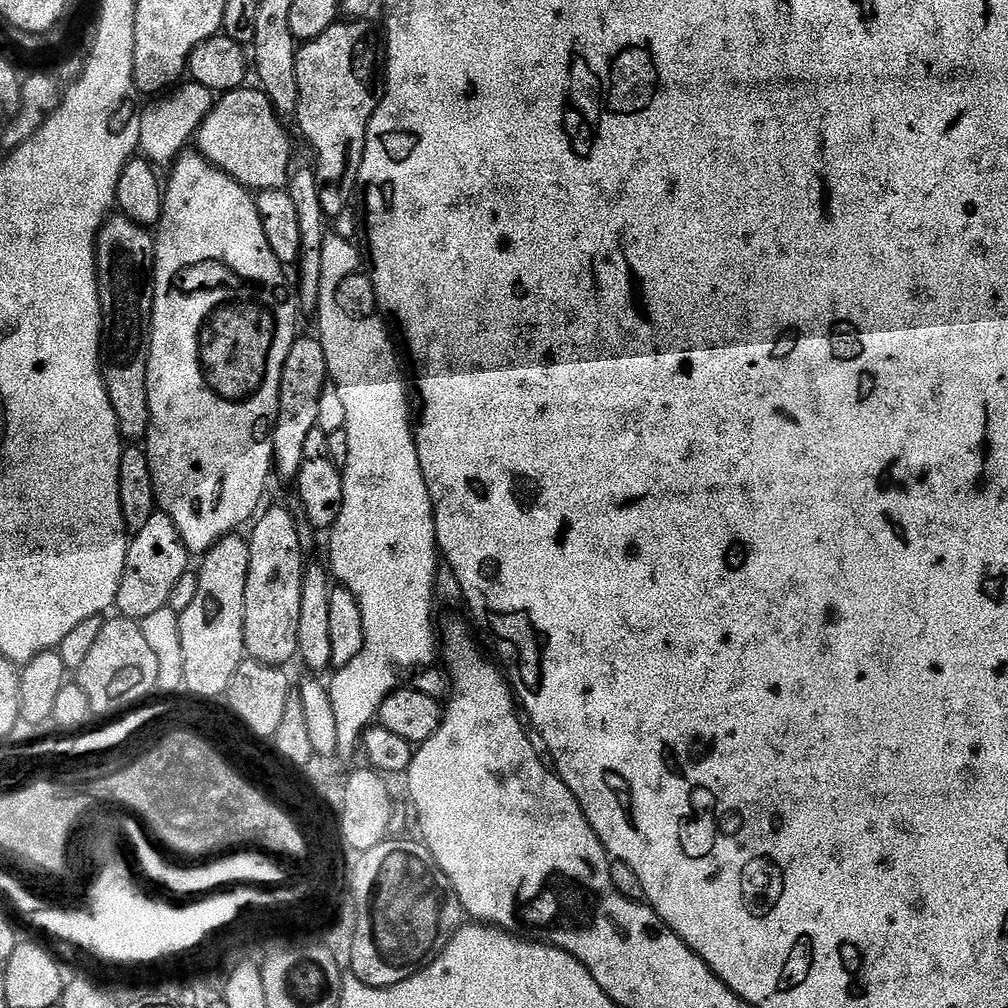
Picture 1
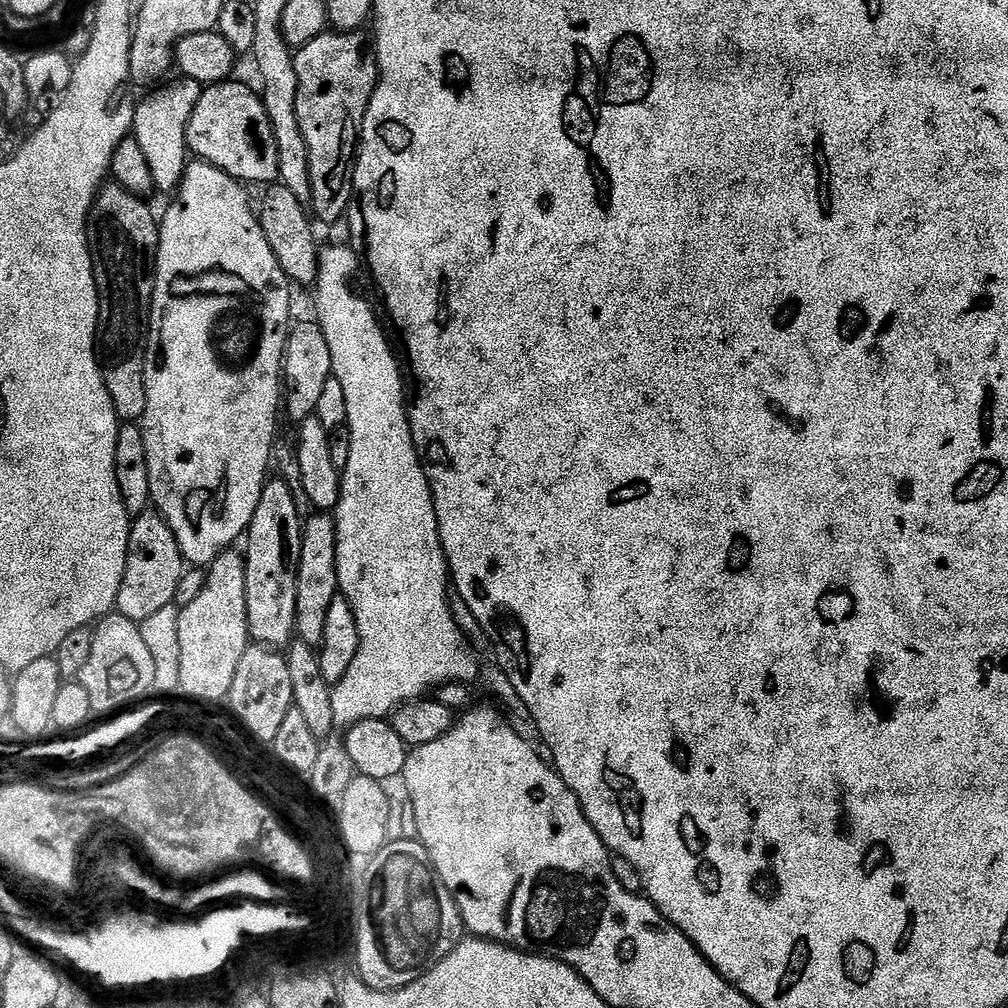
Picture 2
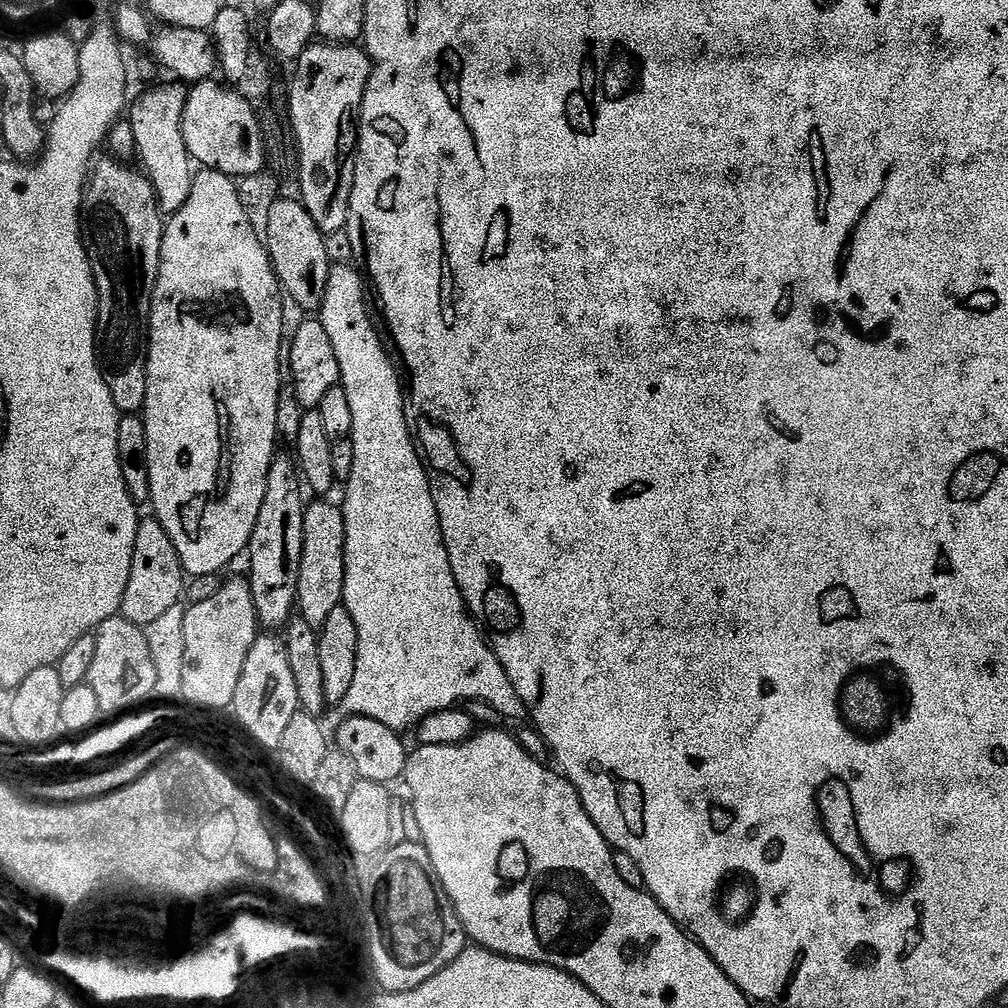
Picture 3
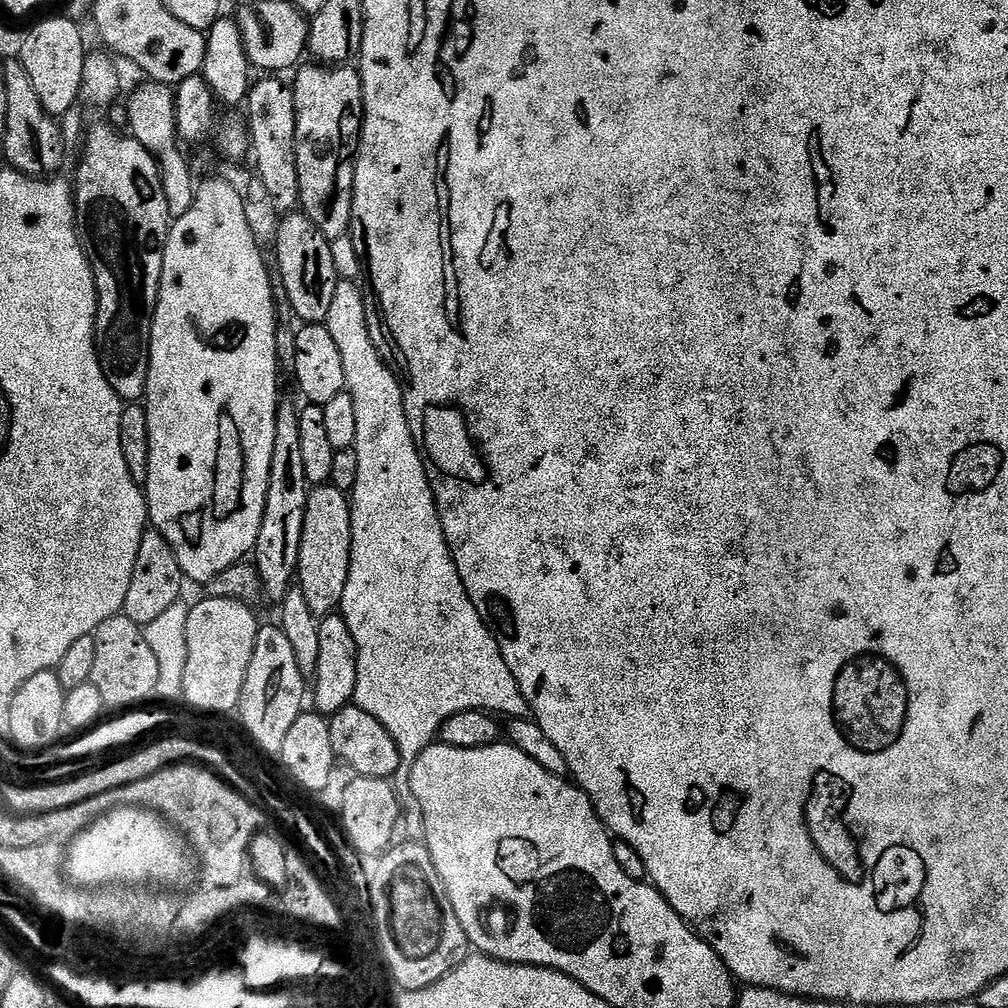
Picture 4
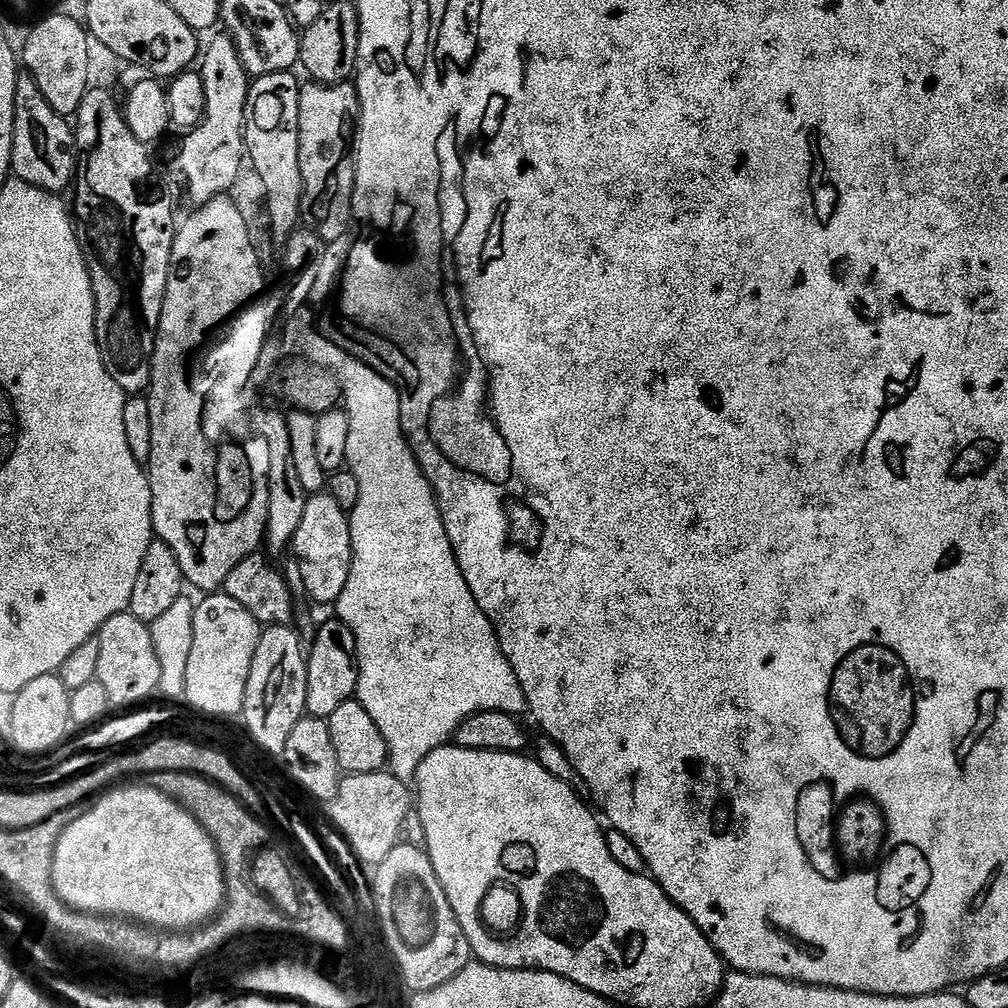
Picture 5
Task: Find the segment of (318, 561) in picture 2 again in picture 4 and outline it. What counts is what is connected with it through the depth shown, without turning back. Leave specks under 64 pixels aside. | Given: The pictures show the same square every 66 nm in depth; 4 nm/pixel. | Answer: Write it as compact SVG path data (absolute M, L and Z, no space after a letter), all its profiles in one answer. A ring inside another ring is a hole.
M316 486L308 493L306 522L302 522L302 546L298 550L296 574L303 597L317 618L331 616L339 609L342 594L346 590L346 578L350 574L350 550L352 549L352 505L345 493L331 486Z

